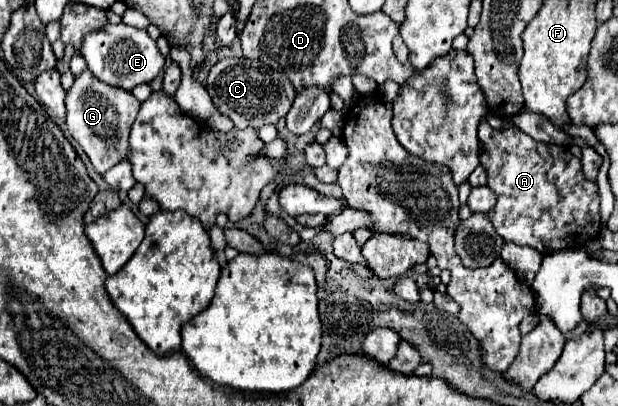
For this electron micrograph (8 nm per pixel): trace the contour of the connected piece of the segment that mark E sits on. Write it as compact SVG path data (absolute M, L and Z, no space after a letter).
M107 24L103 30L87 36L81 46L83 58L89 64L89 70L105 84L115 88L133 90L137 84L149 84L165 66L165 56L159 52L155 40L147 30L139 30L127 24Z

